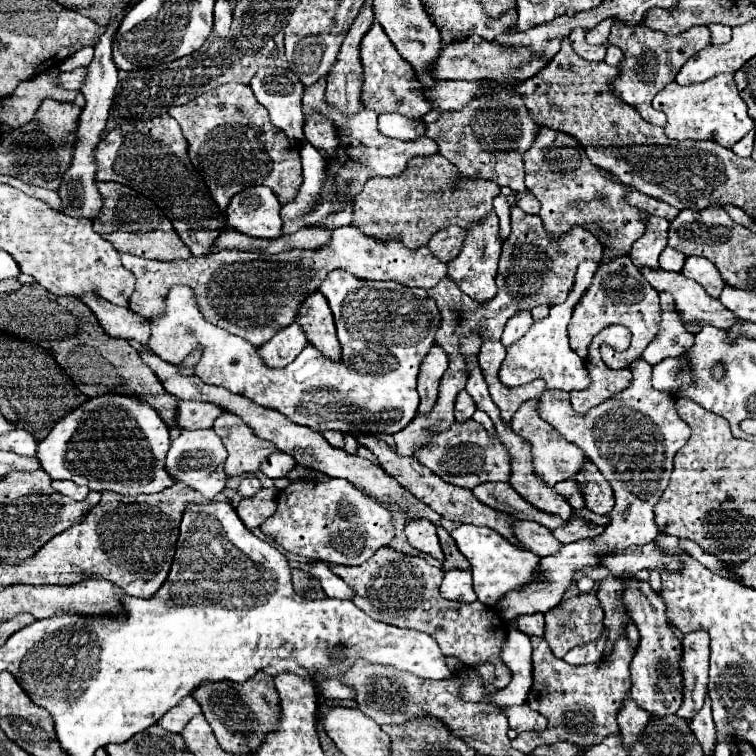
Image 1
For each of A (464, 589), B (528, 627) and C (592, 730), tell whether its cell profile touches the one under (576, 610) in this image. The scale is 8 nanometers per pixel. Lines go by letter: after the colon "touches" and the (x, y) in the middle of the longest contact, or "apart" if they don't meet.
A: apart
B: touches (544, 623)
C: touches (550, 648)

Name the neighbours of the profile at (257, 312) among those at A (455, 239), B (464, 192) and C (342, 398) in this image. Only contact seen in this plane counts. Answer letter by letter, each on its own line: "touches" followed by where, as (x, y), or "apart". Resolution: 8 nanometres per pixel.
A: touches (435, 256)
B: touches (386, 240)
C: touches (202, 314)

